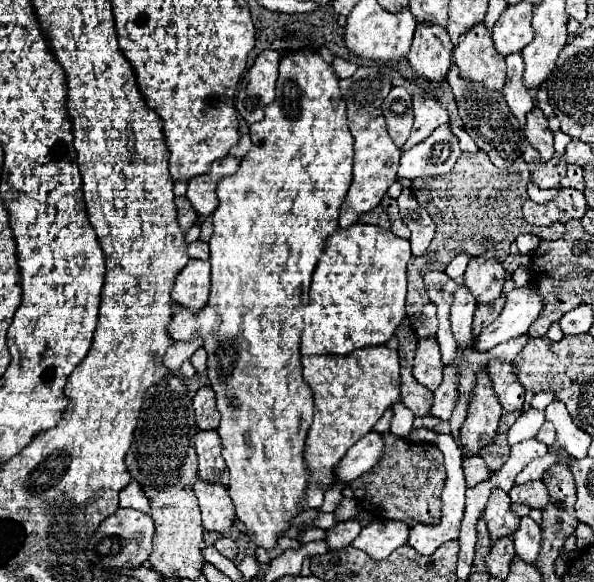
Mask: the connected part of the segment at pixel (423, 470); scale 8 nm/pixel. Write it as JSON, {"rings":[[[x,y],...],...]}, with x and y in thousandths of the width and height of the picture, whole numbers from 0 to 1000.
{"rings":[[[655,741],[645,744],[645,758],[648,758],[648,768],[645,768],[645,778],[635,799],[621,806],[614,816],[588,830],[601,861],[608,864],[608,871],[614,871],[618,878],[628,878],[641,892],[678,895],[689,905],[702,899],[736,902],[736,895],[742,892],[742,844],[749,837],[749,799],[746,799],[742,775],[726,761],[685,761],[675,751],[662,751],[662,744]]]}

